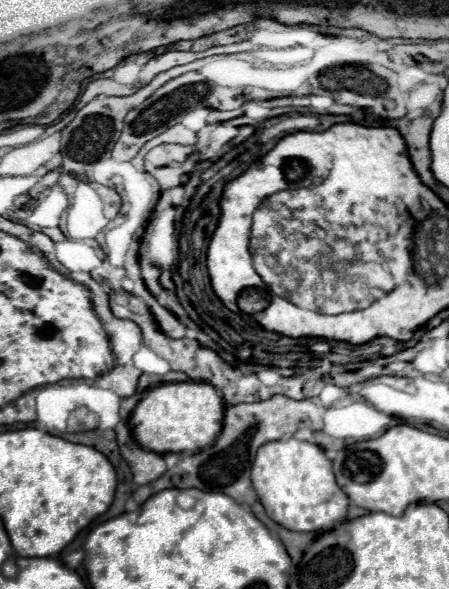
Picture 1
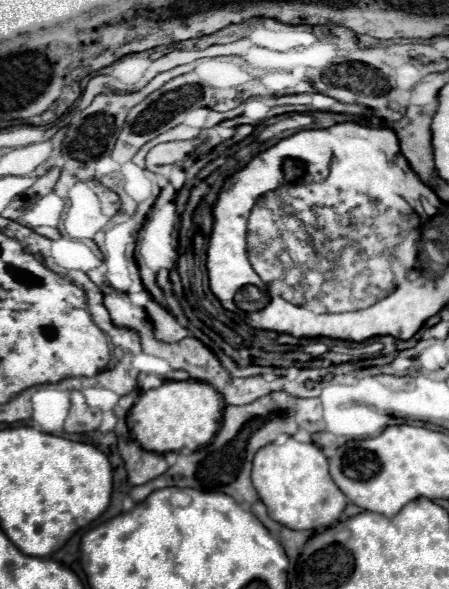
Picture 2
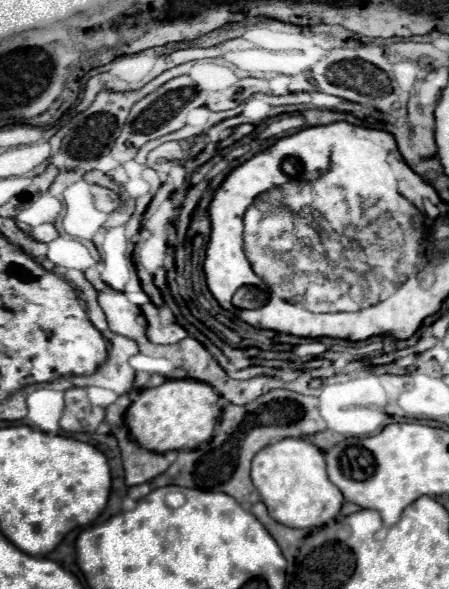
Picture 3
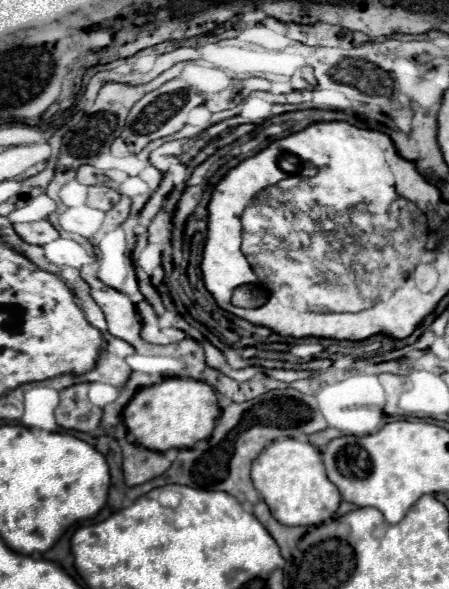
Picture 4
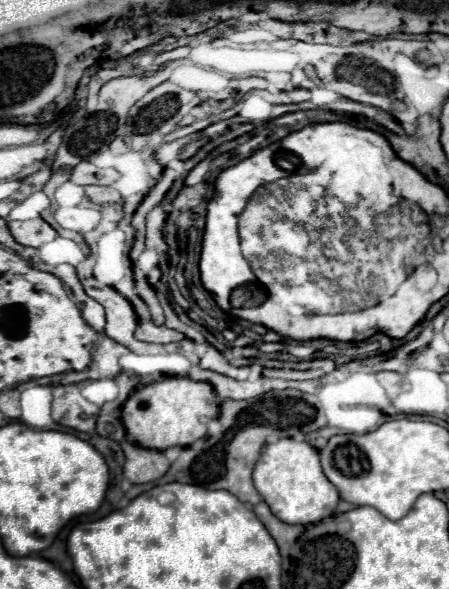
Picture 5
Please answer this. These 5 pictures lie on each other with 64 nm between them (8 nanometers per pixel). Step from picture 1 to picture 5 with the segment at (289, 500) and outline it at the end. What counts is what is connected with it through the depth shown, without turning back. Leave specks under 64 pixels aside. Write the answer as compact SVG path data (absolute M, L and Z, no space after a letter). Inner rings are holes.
M292 438L278 440L264 448L258 464L254 466L254 486L270 506L272 514L288 524L320 522L334 514L340 500L336 486L332 492L332 484L328 484L328 480L324 480L324 472L320 472L318 450L308 442L296 442Z

